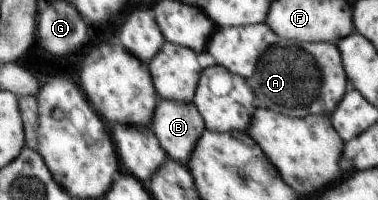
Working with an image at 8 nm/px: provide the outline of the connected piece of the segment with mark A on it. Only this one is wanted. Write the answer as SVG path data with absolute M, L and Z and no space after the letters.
M290 39L270 46L258 60L254 76L247 81L254 90L257 108L296 118L332 114L350 85L336 43L304 43Z

